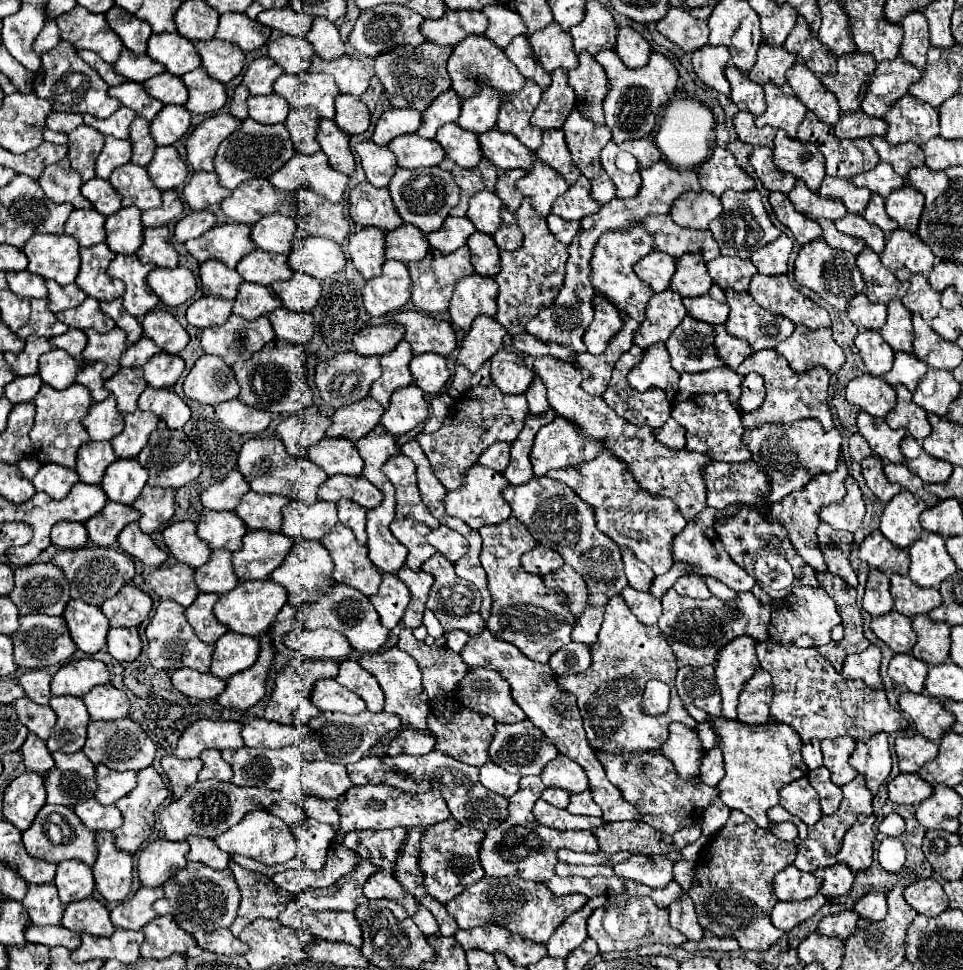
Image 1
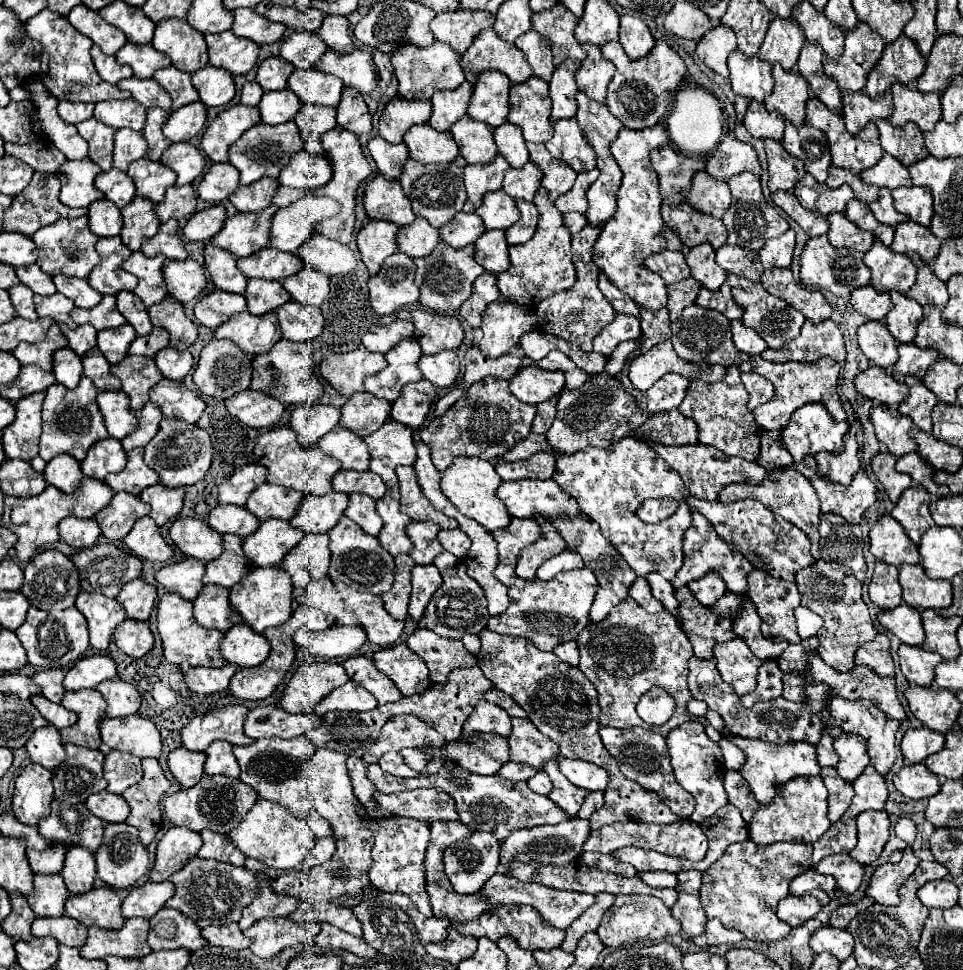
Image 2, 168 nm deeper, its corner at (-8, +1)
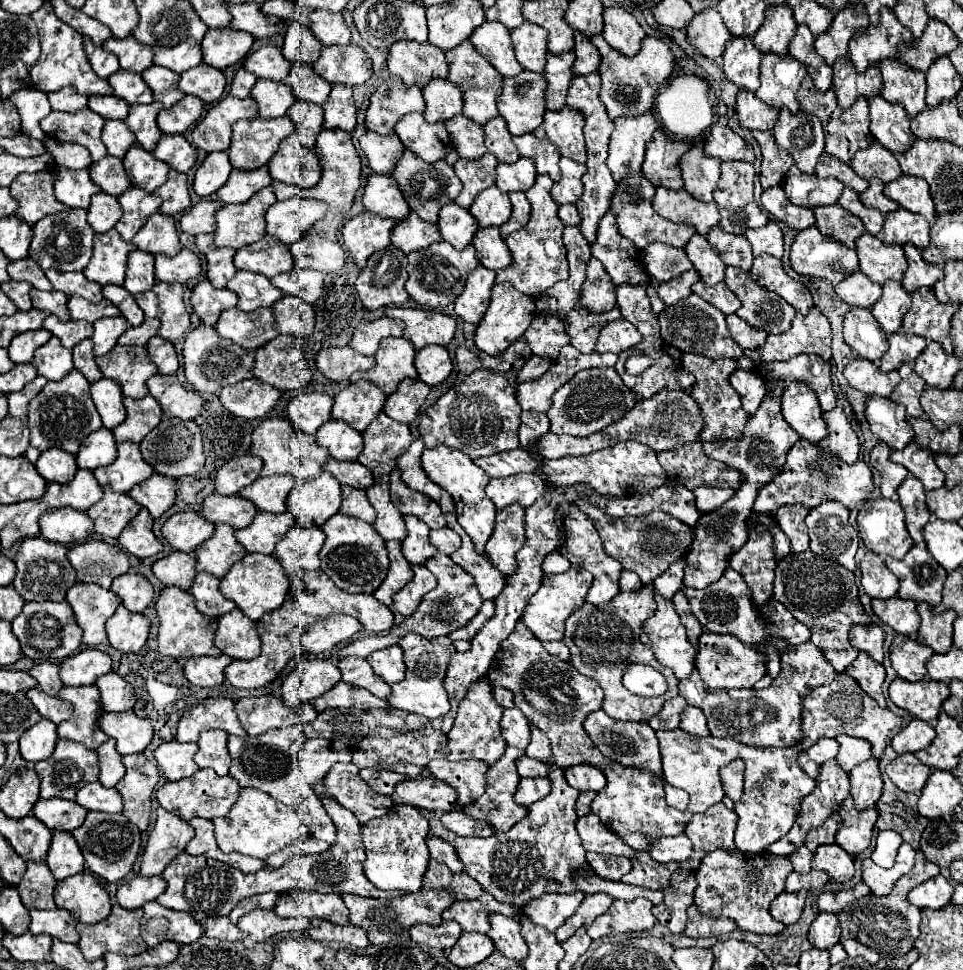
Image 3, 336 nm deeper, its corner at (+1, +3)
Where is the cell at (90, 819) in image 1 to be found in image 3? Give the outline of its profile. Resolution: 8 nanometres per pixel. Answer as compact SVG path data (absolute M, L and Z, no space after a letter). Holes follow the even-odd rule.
M100 782L86 784L76 794L76 802L86 810L116 814L122 810L122 798L114 788L104 788Z

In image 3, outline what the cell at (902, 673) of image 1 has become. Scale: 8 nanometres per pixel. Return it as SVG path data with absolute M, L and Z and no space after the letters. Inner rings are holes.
M896 634L894 642L890 646L892 668L904 680L922 680L926 674L924 666L932 654L934 654L934 650L930 646L918 644L914 636Z

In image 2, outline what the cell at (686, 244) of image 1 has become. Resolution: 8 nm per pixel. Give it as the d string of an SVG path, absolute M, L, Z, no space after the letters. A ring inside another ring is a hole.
M681 202L673 206L661 204L661 214L665 226L675 228L675 232L679 232L687 248L707 242L717 250L723 242L727 242L725 224L719 218L695 210L689 202Z

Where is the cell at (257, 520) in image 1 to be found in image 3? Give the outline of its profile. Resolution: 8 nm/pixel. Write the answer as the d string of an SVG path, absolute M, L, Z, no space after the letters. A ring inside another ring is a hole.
M260 476L250 486L240 490L240 496L250 500L260 512L286 512L286 498L296 480L290 476Z

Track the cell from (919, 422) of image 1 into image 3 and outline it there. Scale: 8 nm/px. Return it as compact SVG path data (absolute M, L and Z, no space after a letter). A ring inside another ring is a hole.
M904 364L902 368L898 368L898 372L902 376L902 382L894 388L894 392L890 394L890 400L902 404L906 408L906 414L908 416L922 418L924 416L924 410L922 410L918 398L924 392L924 380L912 370L910 364Z

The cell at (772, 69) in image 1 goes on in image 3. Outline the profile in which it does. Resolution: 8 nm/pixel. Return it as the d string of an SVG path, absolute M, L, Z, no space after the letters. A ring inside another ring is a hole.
M786 4L768 6L764 24L760 26L760 30L756 32L752 42L762 54L786 56L790 38L794 38L794 34L796 34L796 26L798 24L794 22L794 18L790 14L790 6L786 6Z

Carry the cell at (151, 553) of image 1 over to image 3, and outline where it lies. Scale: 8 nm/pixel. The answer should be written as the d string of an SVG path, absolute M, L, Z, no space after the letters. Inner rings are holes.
M142 508L142 510L128 522L128 526L122 530L122 534L118 536L118 542L120 542L130 554L134 554L134 556L138 556L138 558L156 556L158 552L162 552L162 542L154 536L152 524L154 524L154 520L152 520L150 514Z

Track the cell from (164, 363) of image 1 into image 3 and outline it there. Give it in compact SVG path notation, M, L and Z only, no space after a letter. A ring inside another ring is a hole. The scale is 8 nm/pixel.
M154 336L148 344L148 354L150 354L150 360L158 366L158 372L160 374L176 374L178 370L178 356L176 356L176 350L172 346L172 342L160 338L160 336Z

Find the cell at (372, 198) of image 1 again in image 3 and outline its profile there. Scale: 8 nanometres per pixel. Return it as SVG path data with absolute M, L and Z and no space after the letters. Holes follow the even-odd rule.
M370 174L364 186L364 196L362 204L366 212L374 212L382 218L392 218L392 220L402 220L408 216L410 208L398 190L396 180L388 174Z

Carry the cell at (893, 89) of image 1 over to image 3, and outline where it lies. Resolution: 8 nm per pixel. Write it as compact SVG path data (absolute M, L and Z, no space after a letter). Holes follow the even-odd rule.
M882 10L878 26L868 26L864 32L856 32L850 40L850 60L858 72L876 66L886 58L898 56L898 44L910 44L914 36L900 26L892 10Z

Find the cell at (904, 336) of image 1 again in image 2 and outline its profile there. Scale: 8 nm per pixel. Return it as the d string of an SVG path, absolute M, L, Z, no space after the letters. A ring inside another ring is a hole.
M891 292L891 302L893 302L893 308L885 316L885 324L887 324L889 332L901 344L913 342L919 320L923 316L923 308L919 304L915 304L915 300L911 300L899 292Z

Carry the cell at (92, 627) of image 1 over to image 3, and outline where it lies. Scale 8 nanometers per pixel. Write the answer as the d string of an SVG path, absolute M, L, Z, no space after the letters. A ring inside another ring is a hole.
M76 582L68 590L66 600L74 610L76 622L84 630L82 644L90 648L100 646L106 640L104 624L120 606L120 598L112 590L104 590L96 584Z

